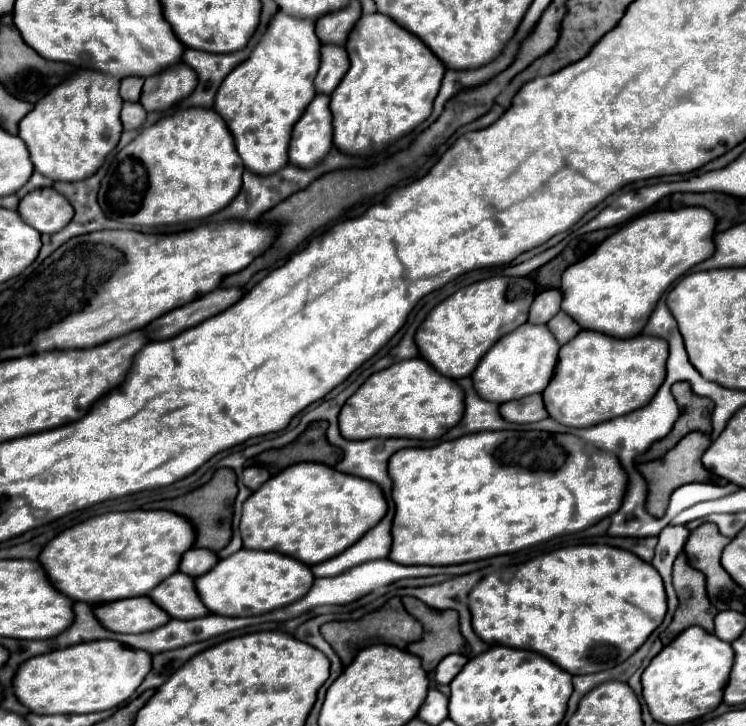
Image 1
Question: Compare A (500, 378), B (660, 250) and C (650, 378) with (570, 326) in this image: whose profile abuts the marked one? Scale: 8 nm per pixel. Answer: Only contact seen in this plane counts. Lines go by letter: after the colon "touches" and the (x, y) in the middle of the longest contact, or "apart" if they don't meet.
A: touches (552, 335)
B: touches (572, 318)
C: touches (571, 338)

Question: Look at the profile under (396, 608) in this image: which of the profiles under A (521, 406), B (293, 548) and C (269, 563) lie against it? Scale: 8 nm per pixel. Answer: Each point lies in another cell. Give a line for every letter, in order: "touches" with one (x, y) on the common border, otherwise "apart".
A: apart
B: apart
C: apart

